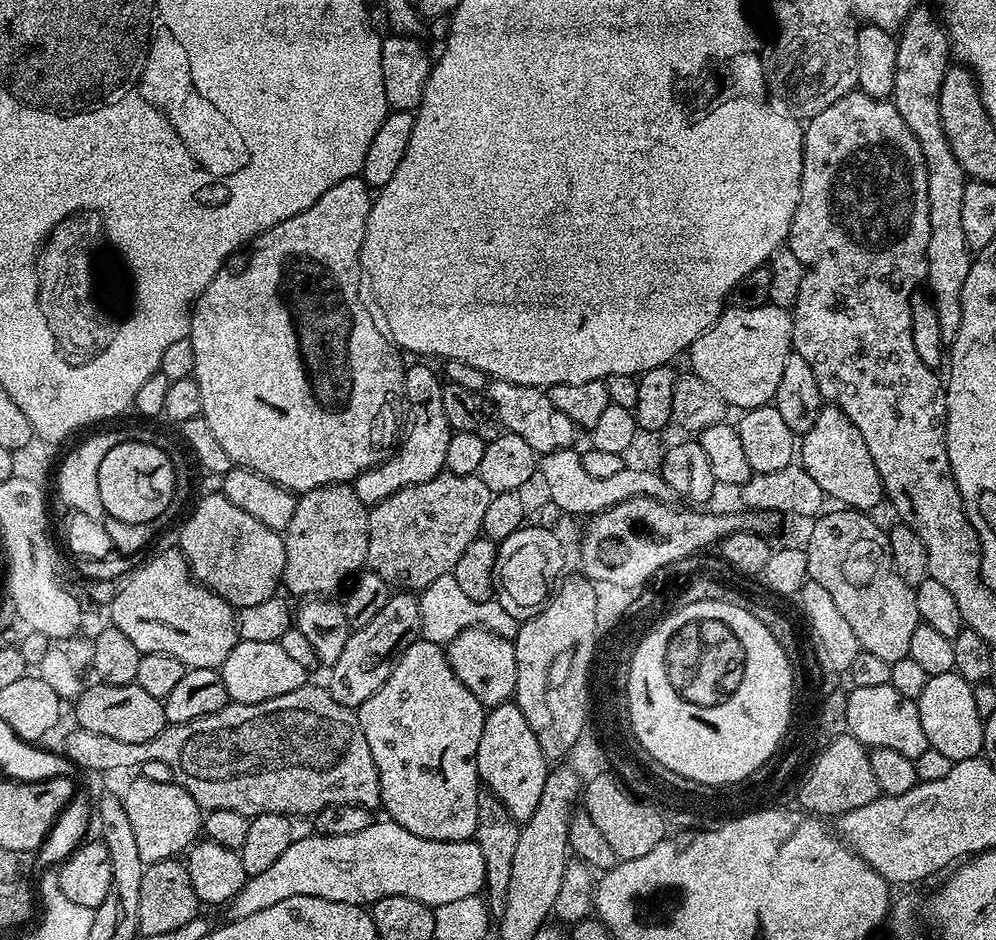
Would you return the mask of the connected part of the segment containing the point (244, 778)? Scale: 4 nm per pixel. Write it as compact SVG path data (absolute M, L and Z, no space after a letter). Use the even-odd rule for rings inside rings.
M306 682L298 690L290 690L290 694L282 694L278 698L270 698L266 702L257 704L237 704L229 702L222 710L215 712L213 716L203 716L194 722L185 724L168 724L157 736L146 742L122 742L119 738L106 738L106 734L94 734L87 732L85 728L73 727L73 732L64 736L63 755L67 756L77 769L89 768L92 772L120 772L123 768L135 769L146 762L166 762L172 771L172 779L175 783L184 787L194 798L194 802L200 804L201 809L213 812L214 810L234 810L246 817L260 816L263 812L282 812L289 817L296 818L299 812L315 814L321 812L331 804L357 804L369 810L381 807L380 783L378 782L378 770L374 766L374 758L370 754L370 746L366 743L366 734L362 734L359 715L353 709L342 706L342 702L334 702L327 687L320 688L312 682Z

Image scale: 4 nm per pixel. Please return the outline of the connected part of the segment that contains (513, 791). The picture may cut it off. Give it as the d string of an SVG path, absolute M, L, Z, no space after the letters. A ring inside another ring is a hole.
M516 703L500 704L485 715L482 738L478 742L476 755L476 775L482 781L483 787L502 802L517 822L530 819L534 810L538 810L538 798L542 798L542 786L546 786L549 771L550 761L542 754L542 746L538 746L538 738L534 738L534 730L530 730L526 714L522 714Z

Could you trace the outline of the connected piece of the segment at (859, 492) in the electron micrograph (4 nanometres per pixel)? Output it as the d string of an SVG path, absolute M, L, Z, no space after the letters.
M831 406L821 407L820 413L814 419L814 424L809 428L798 444L798 463L800 467L822 486L825 497L829 501L837 500L837 505L857 510L873 510L885 499L882 478L878 478L878 466L874 466L874 458L870 458L870 450L866 447L866 441L862 434L858 434L858 426L842 414L842 410Z

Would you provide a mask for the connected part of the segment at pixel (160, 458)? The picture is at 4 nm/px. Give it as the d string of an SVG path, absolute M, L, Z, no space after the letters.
M134 440L114 446L110 450L110 454L107 454L106 458L102 458L102 466L98 469L98 494L102 498L102 506L105 513L118 522L141 524L158 518L170 504L171 498L175 494L175 486L175 470L172 468L171 457L158 446Z

